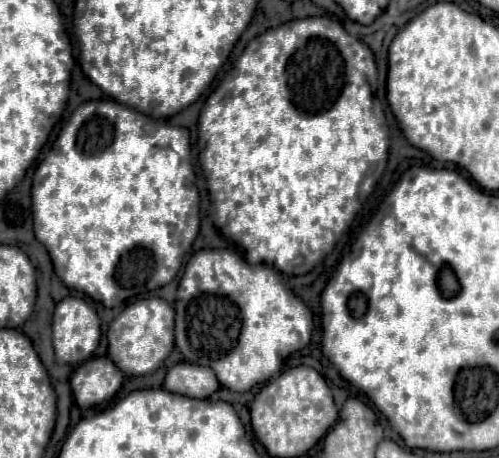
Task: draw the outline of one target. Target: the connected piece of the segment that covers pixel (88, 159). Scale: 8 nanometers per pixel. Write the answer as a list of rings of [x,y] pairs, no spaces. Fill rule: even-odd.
[[[98,100],[98,102],[86,102],[82,104],[78,110],[74,110],[74,114],[70,116],[68,124],[64,126],[64,130],[60,132],[60,136],[56,138],[50,154],[48,154],[36,168],[34,172],[34,184],[32,184],[32,208],[34,208],[34,234],[36,238],[46,246],[54,270],[58,274],[58,278],[72,290],[84,292],[90,298],[94,298],[96,302],[104,302],[106,308],[121,307],[126,300],[142,296],[146,292],[152,292],[164,284],[168,284],[180,264],[182,264],[182,256],[190,250],[192,240],[199,233],[199,192],[196,185],[190,185],[191,170],[188,164],[187,153],[191,152],[188,131],[184,128],[170,125],[164,120],[154,120],[149,116],[140,114],[128,106],[122,106],[115,100]]]

